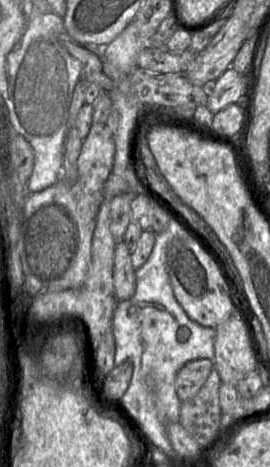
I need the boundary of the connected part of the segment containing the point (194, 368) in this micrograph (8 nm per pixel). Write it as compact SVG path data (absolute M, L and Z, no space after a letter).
M197 359L186 363L178 371L175 378L175 389L181 402L186 402L197 395L213 369L212 360Z

